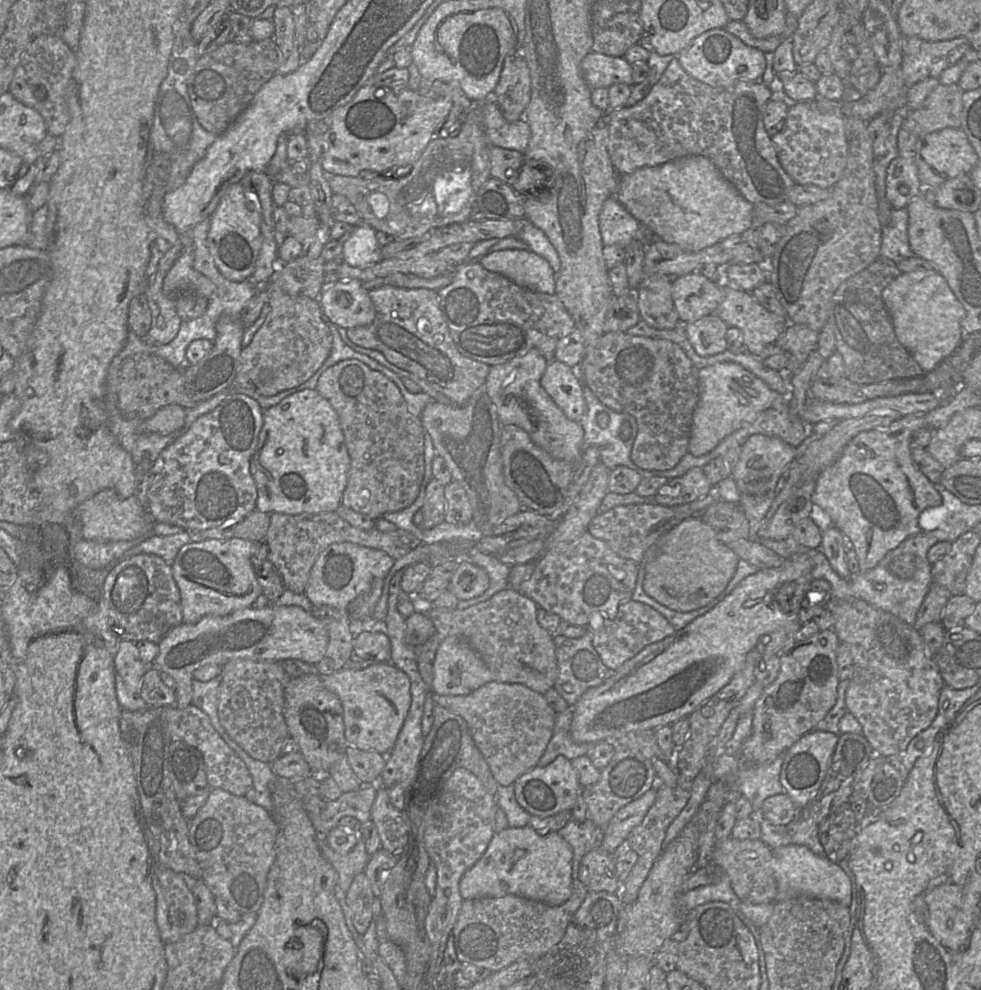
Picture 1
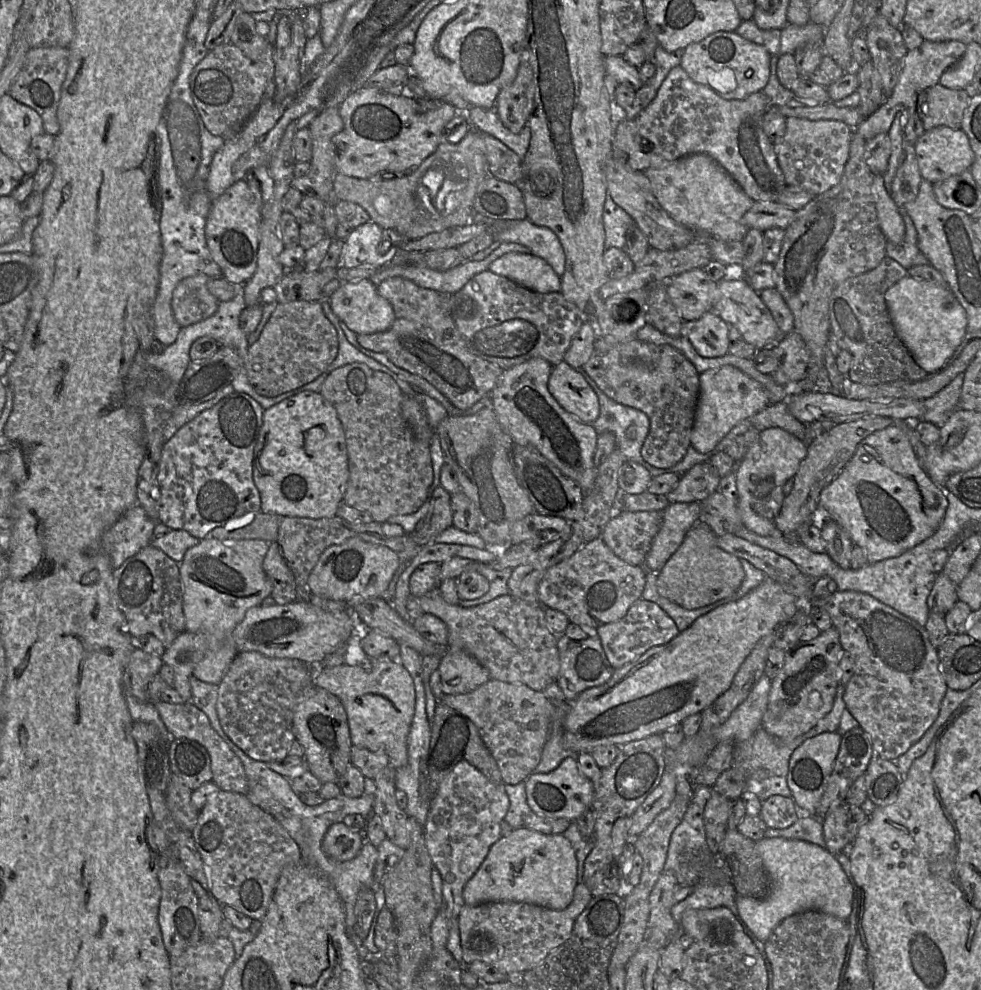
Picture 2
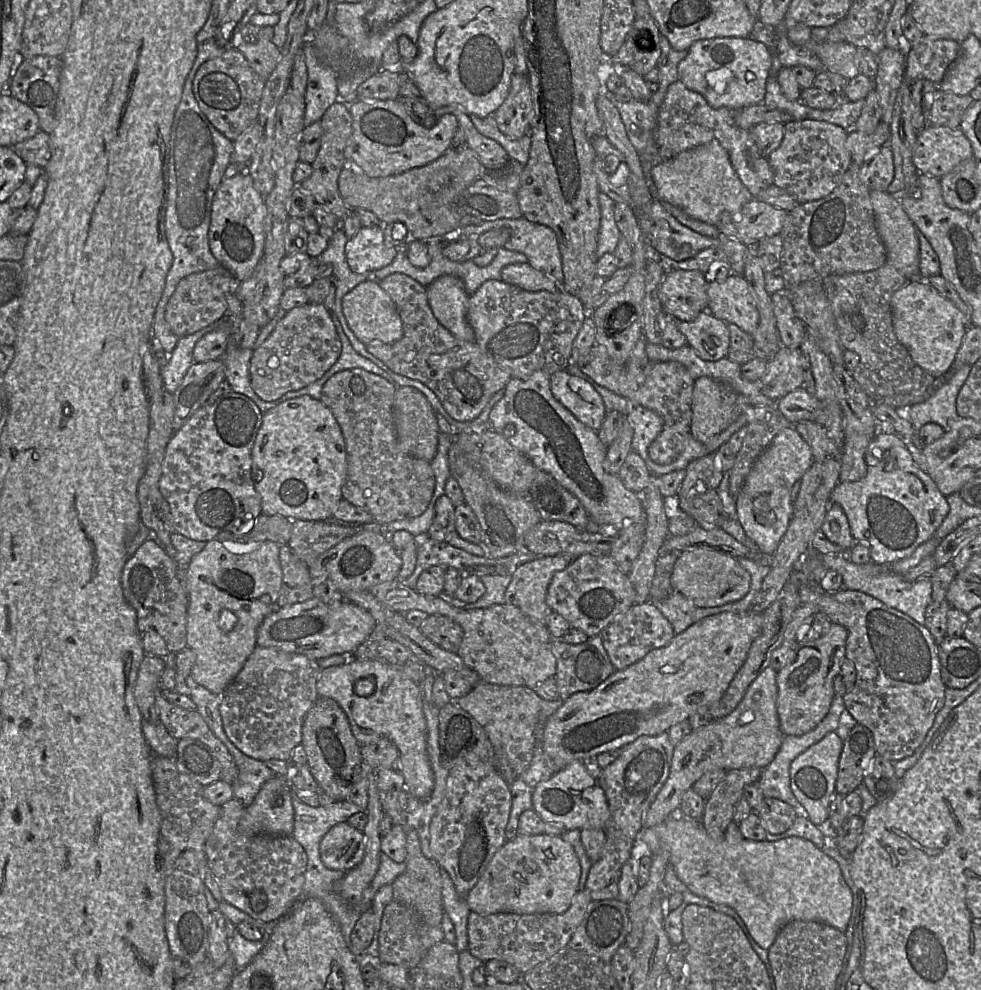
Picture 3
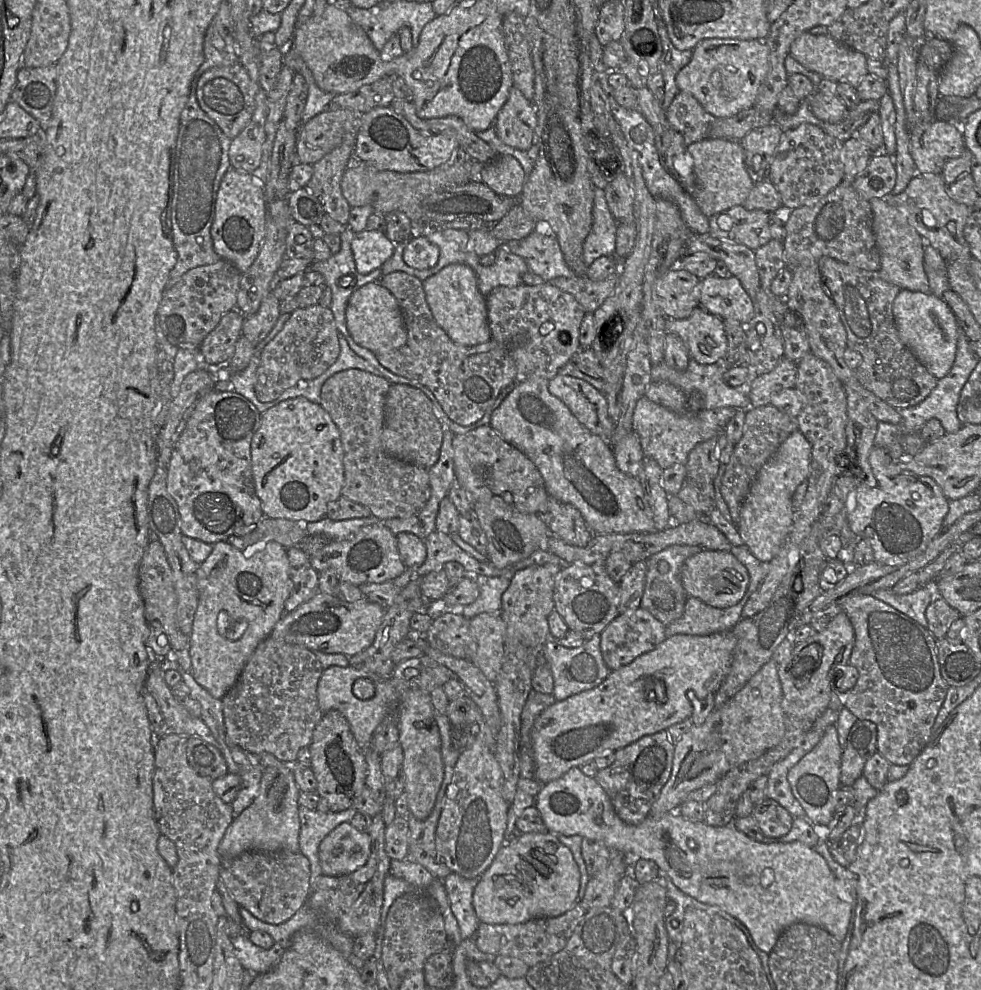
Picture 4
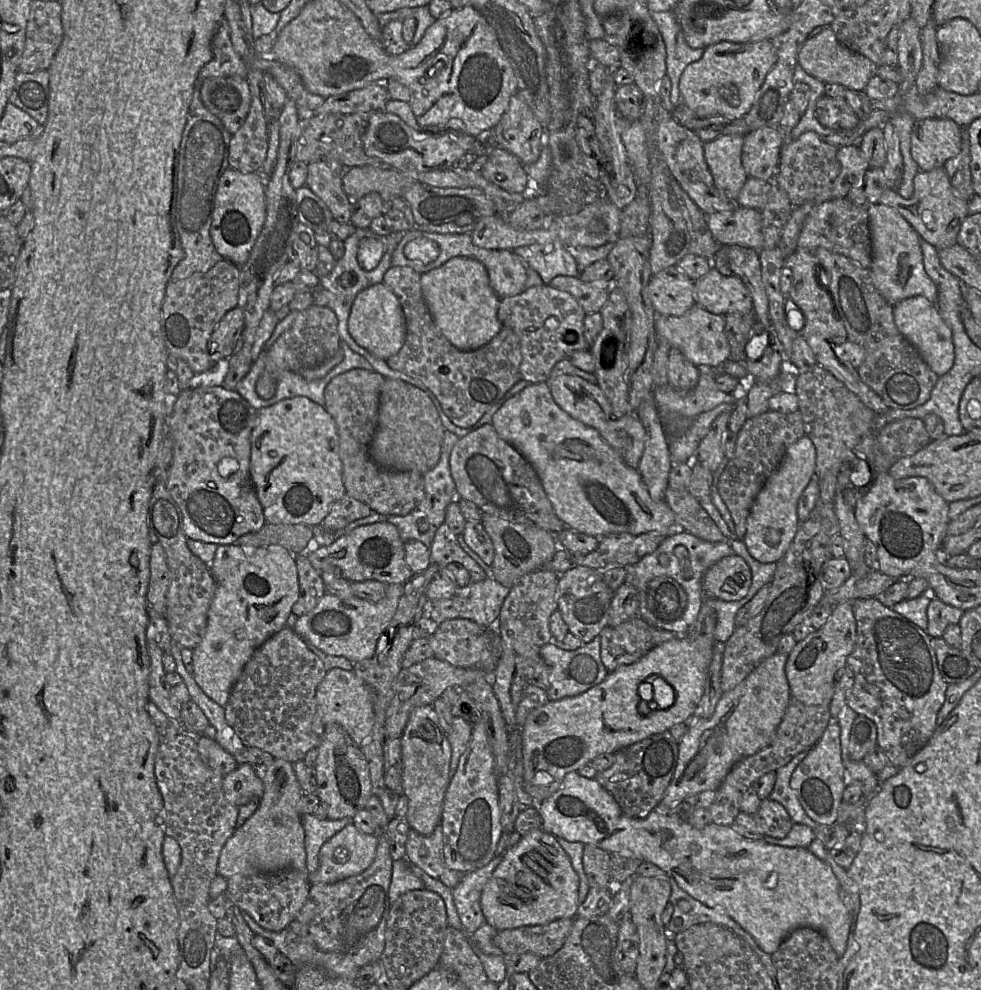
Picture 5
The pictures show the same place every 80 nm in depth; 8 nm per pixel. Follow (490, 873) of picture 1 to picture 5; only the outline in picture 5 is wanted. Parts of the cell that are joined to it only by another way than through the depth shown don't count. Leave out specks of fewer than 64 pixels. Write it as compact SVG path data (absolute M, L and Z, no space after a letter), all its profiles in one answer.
M536 828L523 835L516 845L507 848L502 854L501 862L494 869L482 890L480 904L485 922L497 930L545 925L562 918L576 918L578 889L578 874L557 838L542 828Z

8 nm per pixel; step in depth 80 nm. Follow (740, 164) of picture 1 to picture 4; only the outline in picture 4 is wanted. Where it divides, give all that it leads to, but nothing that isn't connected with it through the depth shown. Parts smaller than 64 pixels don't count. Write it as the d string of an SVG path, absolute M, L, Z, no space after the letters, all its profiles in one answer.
M684 91L677 93L665 114L670 125L683 135L687 146L708 138L716 119L691 94Z

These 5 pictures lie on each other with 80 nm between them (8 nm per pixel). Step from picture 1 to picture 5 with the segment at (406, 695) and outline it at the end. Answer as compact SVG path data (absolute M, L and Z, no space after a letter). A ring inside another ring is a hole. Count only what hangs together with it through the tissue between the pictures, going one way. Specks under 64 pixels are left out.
M332 668L327 670L316 687L315 702L324 725L339 724L358 747L371 734L374 723L374 692L352 670ZM431 705L412 710L400 741L403 793L408 797L408 810L405 816L411 829L428 836L441 824L444 797L451 780L452 755L447 734L440 726L438 716Z

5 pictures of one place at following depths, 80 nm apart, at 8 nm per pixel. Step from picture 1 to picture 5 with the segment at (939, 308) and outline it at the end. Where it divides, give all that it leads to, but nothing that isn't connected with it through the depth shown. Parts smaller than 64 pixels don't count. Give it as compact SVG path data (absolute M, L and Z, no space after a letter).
M924 296L904 299L893 306L893 317L900 333L915 346L933 372L942 376L952 368L955 357L952 333L934 303Z

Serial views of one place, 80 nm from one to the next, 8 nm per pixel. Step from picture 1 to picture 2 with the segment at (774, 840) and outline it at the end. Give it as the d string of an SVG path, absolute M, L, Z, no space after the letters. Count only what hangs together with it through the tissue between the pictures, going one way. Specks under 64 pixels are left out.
M801 812L797 820L787 828L775 829L767 827L764 838L802 840L826 849L821 819L816 816L807 815L804 812Z

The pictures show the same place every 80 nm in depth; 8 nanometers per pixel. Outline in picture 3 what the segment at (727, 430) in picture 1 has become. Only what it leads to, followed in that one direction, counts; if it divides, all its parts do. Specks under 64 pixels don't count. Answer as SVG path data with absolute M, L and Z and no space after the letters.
M700 377L698 378L693 387L693 394L692 394L692 420L691 420L691 434L694 437L695 440L701 442L701 443L706 443L710 438L713 436L719 434L721 431L723 431L725 428L727 428L736 418L739 417L741 413L743 413L747 407L754 407L754 406L746 406L743 404L743 398L738 396L737 394L725 389L720 383L717 381L711 379L710 377Z

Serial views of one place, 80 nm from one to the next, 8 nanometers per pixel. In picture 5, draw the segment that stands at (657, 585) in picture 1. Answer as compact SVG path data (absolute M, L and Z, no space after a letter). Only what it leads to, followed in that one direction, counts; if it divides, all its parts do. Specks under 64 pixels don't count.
M739 555L726 556L713 564L702 579L704 598L734 602L744 598L752 583L751 569Z

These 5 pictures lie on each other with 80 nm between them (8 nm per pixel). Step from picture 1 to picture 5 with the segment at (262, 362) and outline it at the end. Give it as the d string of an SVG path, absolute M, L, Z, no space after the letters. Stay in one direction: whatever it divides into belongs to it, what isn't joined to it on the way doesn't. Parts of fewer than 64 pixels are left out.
M312 305L298 313L292 325L268 349L266 363L256 382L256 392L264 400L274 396L283 371L299 372L329 361L340 348L337 317L329 307Z

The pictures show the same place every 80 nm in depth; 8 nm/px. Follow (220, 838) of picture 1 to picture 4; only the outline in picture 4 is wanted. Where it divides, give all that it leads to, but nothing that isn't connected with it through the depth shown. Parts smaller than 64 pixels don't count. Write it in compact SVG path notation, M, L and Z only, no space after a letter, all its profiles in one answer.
M247 851L222 863L219 872L219 882L239 907L260 921L274 925L289 920L306 904L310 894L309 879L309 861L301 852Z

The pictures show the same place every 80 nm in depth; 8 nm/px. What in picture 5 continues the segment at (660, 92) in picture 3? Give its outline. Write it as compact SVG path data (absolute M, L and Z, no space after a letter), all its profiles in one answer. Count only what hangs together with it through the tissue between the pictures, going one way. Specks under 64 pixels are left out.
M673 10L654 11L651 12L651 17L655 21L665 44L666 76L671 81L670 100L674 106L677 106L681 103L680 77L689 64L702 57L704 48L692 48L687 44Z

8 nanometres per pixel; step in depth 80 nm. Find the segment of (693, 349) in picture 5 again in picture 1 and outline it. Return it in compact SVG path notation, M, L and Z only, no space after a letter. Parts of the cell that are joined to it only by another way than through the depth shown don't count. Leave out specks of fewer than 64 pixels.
M717 314L688 322L684 327L689 342L699 356L711 356L727 350L728 325Z

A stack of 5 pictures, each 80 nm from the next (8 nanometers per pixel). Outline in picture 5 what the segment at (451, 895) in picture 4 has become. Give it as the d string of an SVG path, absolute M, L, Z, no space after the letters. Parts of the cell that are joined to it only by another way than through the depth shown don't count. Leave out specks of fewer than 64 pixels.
M495 855L486 866L465 873L458 885L452 889L453 900L462 924L462 930L468 936L485 923L480 904L481 893L501 860L502 855Z

